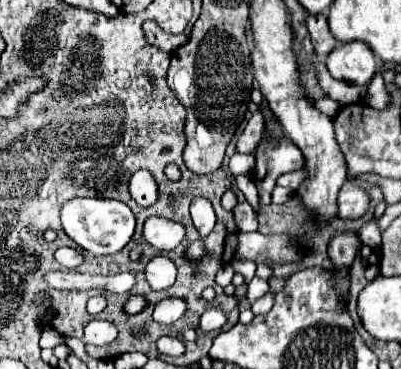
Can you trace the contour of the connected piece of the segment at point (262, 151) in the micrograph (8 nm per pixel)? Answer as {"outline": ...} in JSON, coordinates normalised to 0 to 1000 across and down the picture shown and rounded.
{"outline":[[[696,379],[696,390],[656,385],[636,412],[636,466],[631,488],[646,515],[646,553],[676,547],[676,520],[686,509],[686,488],[711,466],[736,466],[756,455],[756,423],[741,396],[716,379]]]}

